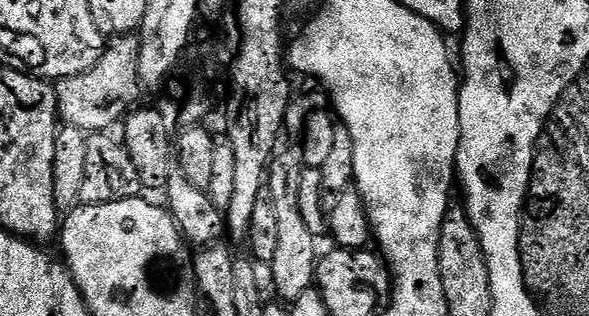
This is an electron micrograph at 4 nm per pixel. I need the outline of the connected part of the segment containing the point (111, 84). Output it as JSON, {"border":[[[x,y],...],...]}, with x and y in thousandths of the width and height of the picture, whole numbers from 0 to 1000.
{"border":[[[226,108],[202,111],[180,139],[180,161],[143,231],[109,244],[90,266],[98,323],[98,358],[107,392],[132,402],[144,421],[180,421],[192,389],[205,392],[222,348],[221,323],[238,288],[234,256],[234,127]]]}

